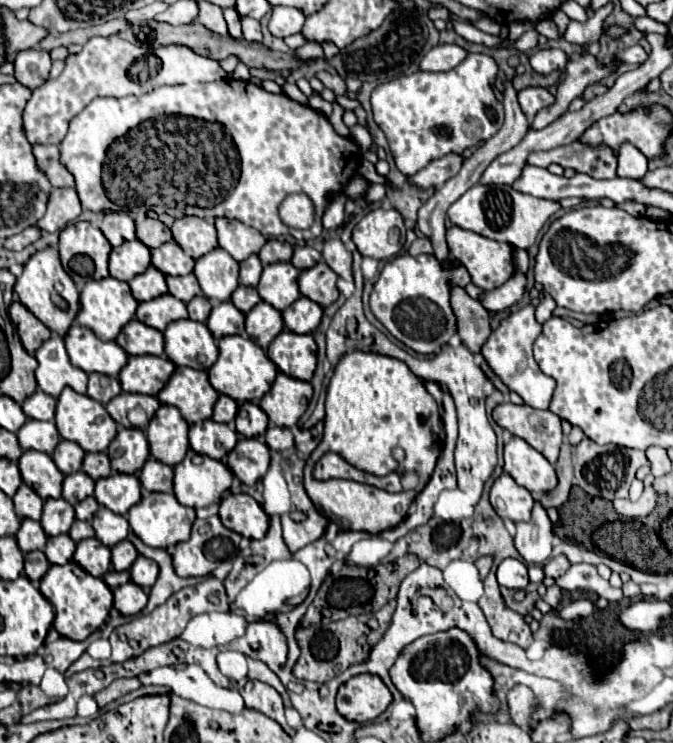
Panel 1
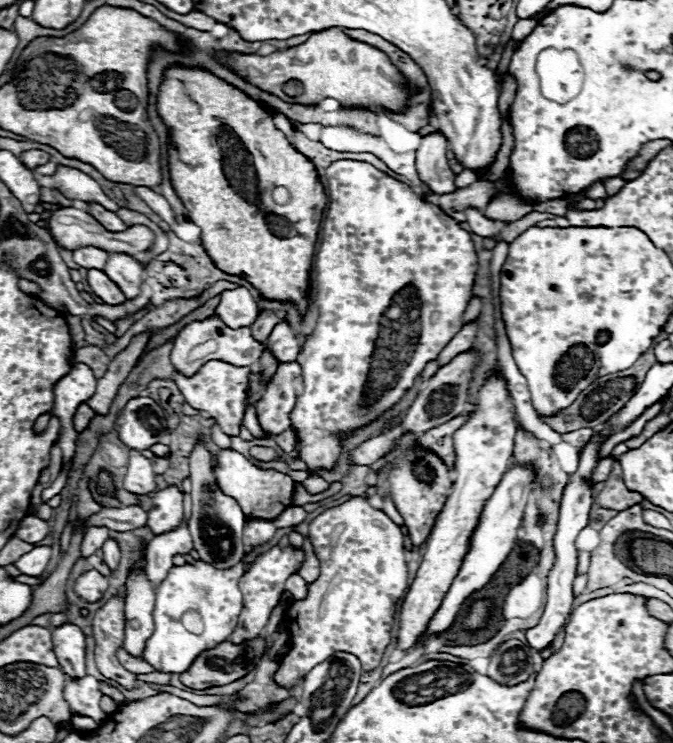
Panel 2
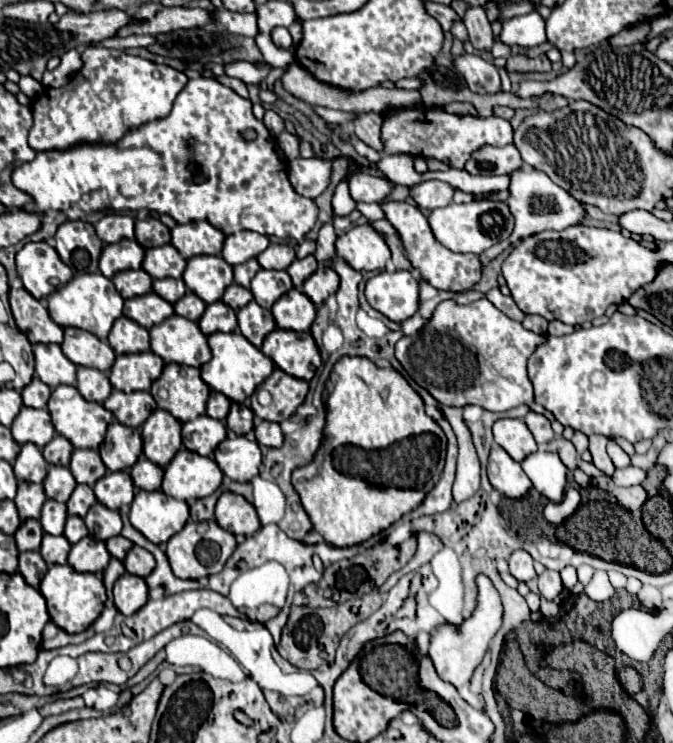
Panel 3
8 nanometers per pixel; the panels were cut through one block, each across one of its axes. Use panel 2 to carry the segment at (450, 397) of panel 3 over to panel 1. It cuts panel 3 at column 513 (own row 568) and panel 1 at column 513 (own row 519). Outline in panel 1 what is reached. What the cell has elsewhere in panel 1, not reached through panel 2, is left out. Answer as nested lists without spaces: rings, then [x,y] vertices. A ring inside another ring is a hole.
[[[526,306],[522,310],[518,310],[516,314],[512,314],[508,320],[504,320],[500,324],[498,330],[492,330],[488,342],[482,346],[482,356],[488,360],[490,368],[502,378],[502,382],[520,394],[520,398],[532,406],[532,408],[548,408],[552,402],[552,394],[556,388],[554,378],[546,376],[534,356],[532,356],[532,344],[538,338],[542,326],[536,322],[534,318],[534,306]]]

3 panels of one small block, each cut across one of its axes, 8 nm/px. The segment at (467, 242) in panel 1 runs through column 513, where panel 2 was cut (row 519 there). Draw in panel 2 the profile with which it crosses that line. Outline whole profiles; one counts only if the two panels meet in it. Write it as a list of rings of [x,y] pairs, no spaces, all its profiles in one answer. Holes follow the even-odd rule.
[[[222,450],[216,456],[214,474],[222,492],[226,492],[238,502],[238,506],[242,508],[248,520],[276,520],[288,506],[292,506],[292,494],[294,494],[296,482],[288,474],[264,472],[256,468],[252,460],[244,458],[234,450]]]

